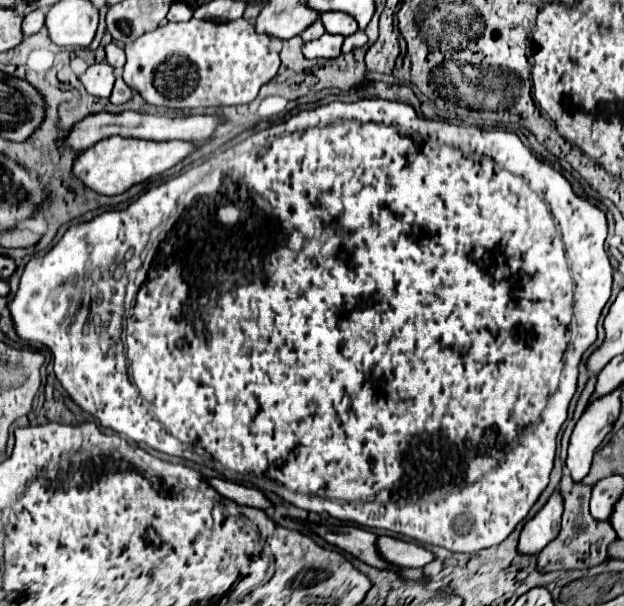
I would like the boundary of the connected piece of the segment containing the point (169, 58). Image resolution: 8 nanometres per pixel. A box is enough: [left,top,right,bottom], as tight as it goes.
[124,18,280,110]

